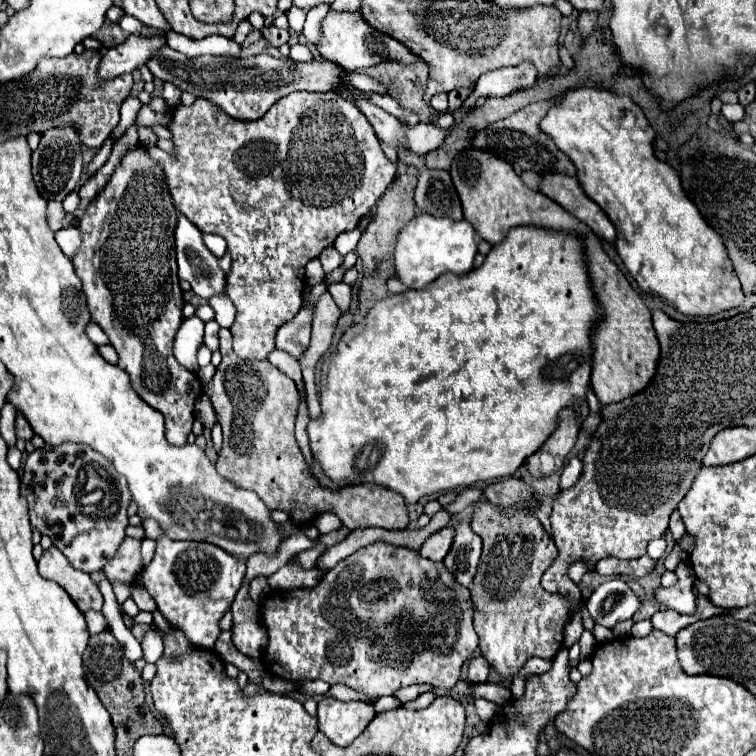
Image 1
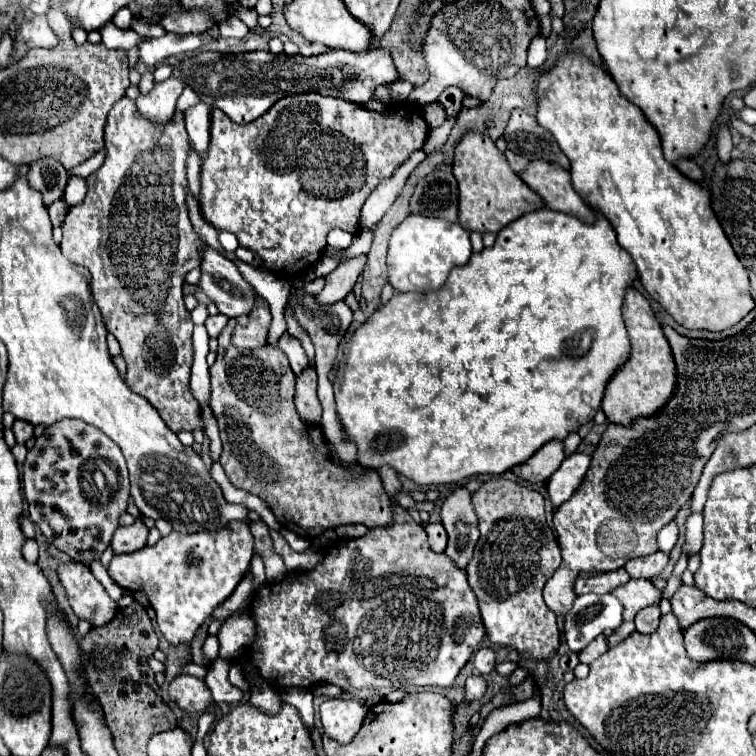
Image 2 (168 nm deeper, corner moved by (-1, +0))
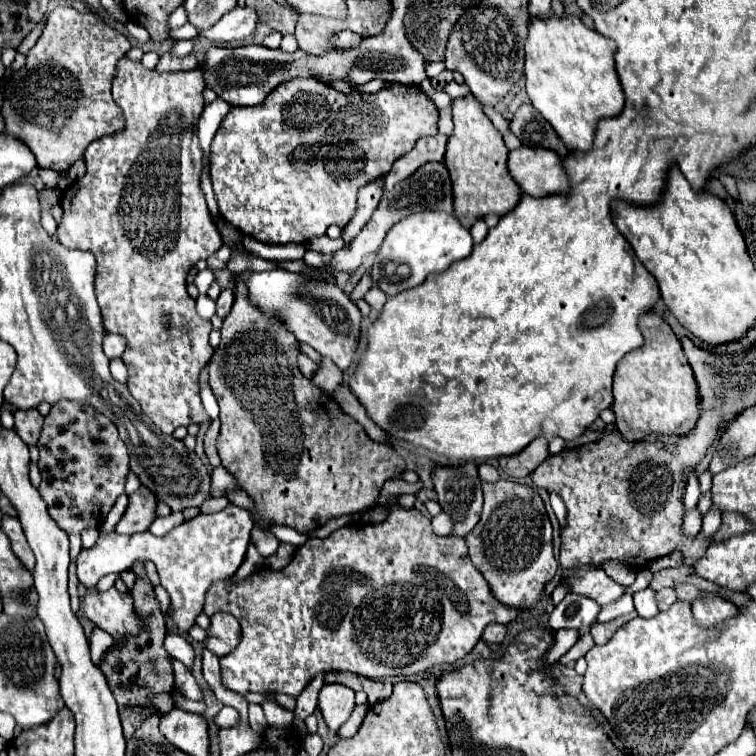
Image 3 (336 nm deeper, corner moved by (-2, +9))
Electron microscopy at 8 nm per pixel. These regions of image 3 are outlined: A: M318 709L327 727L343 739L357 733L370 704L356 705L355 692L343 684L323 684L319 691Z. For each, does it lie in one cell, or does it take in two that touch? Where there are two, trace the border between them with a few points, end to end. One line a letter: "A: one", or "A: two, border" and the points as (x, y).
A: two, border (356, 705), (346, 719), (336, 733)

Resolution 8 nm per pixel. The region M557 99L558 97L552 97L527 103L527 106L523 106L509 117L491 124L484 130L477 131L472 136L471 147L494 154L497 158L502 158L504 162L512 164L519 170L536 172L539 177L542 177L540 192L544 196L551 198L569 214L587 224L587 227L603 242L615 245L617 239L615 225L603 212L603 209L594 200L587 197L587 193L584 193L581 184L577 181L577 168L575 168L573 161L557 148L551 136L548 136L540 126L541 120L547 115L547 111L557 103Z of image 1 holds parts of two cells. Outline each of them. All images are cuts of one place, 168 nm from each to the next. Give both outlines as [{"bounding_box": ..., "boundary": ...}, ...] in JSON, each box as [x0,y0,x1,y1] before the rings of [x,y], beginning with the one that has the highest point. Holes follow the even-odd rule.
[{"bounding_box":[471,97,577,177],"boundary":[[[558,97],[527,103],[514,114],[509,115],[495,124],[477,131],[472,136],[471,147],[476,150],[483,150],[494,154],[497,158],[502,158],[523,171],[533,171],[543,177],[548,173],[563,174],[569,177],[577,176],[577,168],[570,160],[569,156],[557,148],[551,136],[541,128],[540,122],[547,115],[547,111],[557,103]]]},{"bounding_box":[540,173,617,245],"boundary":[[[548,173],[540,181],[540,192],[587,224],[587,227],[603,242],[615,245],[617,239],[615,225],[603,209],[587,197],[577,177]]]}]

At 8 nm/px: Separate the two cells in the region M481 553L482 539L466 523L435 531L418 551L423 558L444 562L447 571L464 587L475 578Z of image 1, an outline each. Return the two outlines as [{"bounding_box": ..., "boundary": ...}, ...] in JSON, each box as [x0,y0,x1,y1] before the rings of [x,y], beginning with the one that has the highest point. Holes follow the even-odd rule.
[{"bounding_box":[442,524,482,587],"boundary":[[[469,524],[455,525],[455,538],[442,562],[447,571],[464,587],[469,587],[476,576],[482,553],[482,539]]]},{"bounding_box":[418,525,455,562],"boundary":[[[455,525],[446,526],[441,530],[435,531],[431,537],[421,546],[418,554],[423,558],[428,558],[433,562],[442,562],[449,553],[455,538]]]}]

